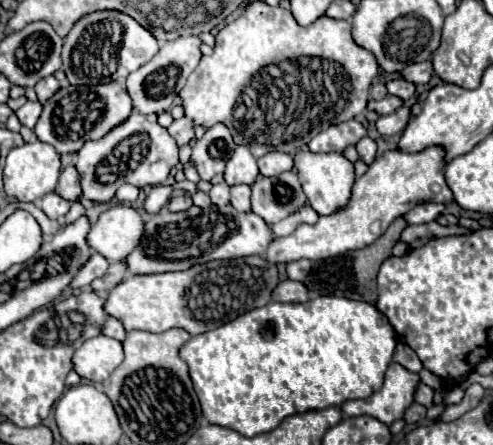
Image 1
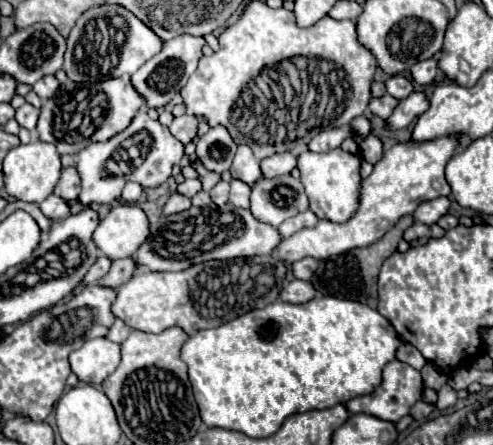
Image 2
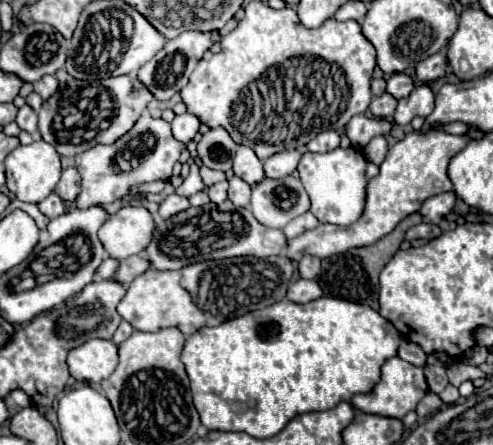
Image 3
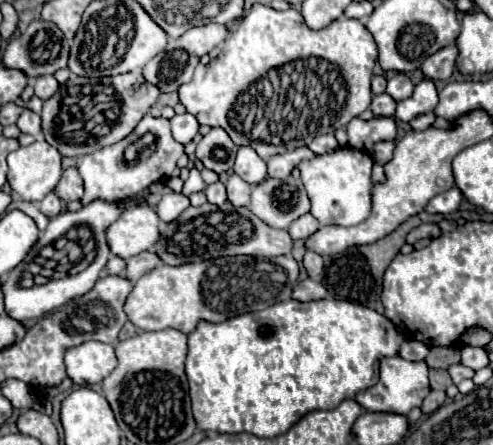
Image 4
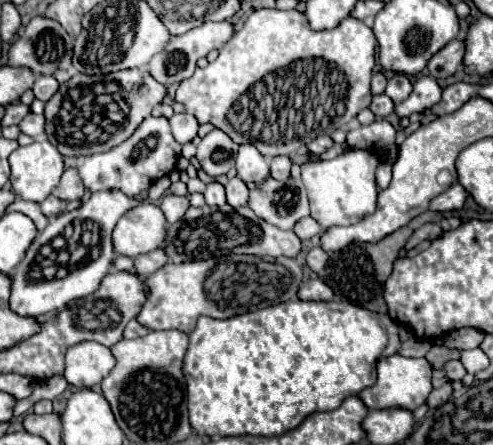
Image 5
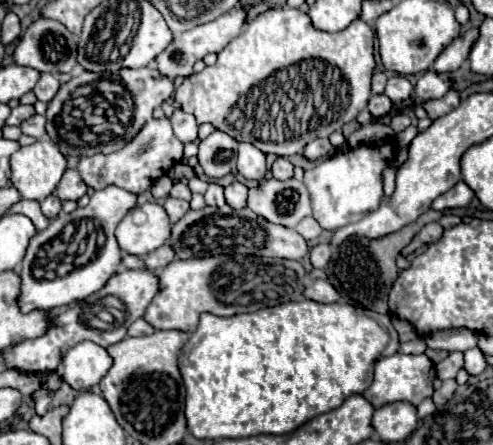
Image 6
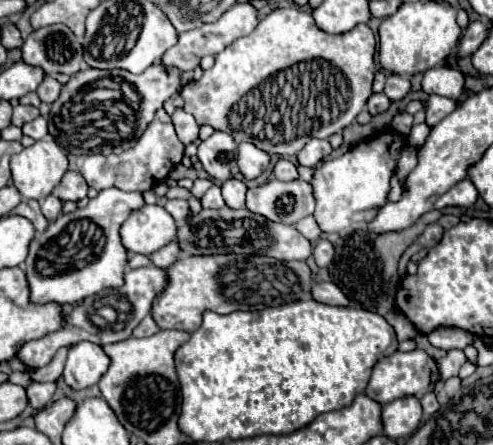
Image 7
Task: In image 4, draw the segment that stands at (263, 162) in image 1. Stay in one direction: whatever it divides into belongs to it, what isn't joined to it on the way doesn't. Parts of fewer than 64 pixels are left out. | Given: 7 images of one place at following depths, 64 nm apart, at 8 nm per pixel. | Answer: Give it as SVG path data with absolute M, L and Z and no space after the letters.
M308 147L296 148L296 150L290 150L290 152L284 152L284 154L276 154L272 156L266 166L268 166L268 176L270 178L278 178L278 180L286 180L290 176L290 172L302 162L305 158L310 159L315 154Z

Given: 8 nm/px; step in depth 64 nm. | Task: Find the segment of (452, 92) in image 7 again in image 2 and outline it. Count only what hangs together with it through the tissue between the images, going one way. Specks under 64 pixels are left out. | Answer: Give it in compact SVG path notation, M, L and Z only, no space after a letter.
M412 92L408 98L400 100L400 104L396 106L396 110L392 112L392 116L386 120L388 130L400 130L406 128L408 124L412 124L424 110L428 108L428 100L422 92Z

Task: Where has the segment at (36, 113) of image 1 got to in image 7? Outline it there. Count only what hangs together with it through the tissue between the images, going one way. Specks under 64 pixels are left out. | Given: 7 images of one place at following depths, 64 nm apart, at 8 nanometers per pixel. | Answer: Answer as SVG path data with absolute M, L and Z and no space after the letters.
M38 116L36 120L32 120L32 122L28 122L28 124L24 124L22 126L22 132L26 134L26 136L32 136L34 140L42 140L46 134L48 134L48 130L46 130L46 118L44 116Z

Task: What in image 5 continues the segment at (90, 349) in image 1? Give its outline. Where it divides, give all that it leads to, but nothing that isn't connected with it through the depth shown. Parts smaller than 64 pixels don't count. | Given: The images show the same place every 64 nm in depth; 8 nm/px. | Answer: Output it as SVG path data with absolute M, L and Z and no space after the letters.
M80 342L66 352L64 378L74 388L92 388L114 368L116 360L108 346L98 342Z

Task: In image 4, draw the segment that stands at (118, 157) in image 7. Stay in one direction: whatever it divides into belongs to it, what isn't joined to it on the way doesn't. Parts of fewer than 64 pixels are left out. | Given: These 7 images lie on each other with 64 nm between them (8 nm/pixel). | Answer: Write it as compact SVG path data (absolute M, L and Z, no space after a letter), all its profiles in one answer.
M146 114L124 140L80 158L78 172L84 180L84 196L80 198L80 202L82 206L86 206L92 200L114 202L114 200L138 196L152 182L158 180L166 182L172 176L176 162L182 154L184 154L184 146L172 138L170 122L166 118L154 118Z

